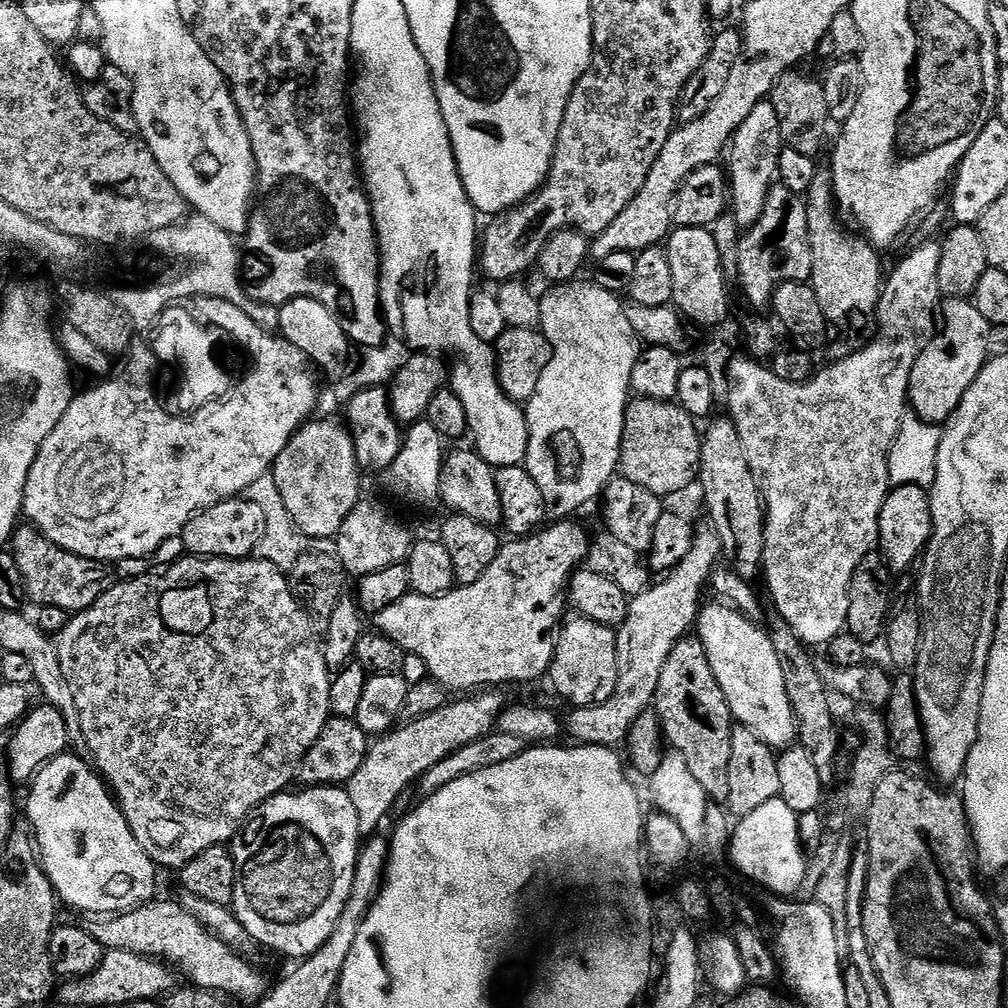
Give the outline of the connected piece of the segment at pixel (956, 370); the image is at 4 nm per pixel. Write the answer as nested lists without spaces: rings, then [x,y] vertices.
[[[948,298],[941,303],[938,316],[942,323],[914,362],[908,383],[908,404],[911,411],[928,424],[943,426],[958,410],[966,390],[990,359],[989,325],[968,298]]]

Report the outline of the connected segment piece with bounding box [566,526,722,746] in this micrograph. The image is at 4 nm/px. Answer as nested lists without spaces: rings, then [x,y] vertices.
[[[711,526],[697,527],[692,537],[690,554],[686,554],[686,558],[682,558],[680,565],[671,569],[661,579],[665,579],[661,584],[653,583],[642,594],[629,599],[628,613],[616,633],[616,645],[618,646],[616,693],[601,704],[586,704],[571,709],[572,713],[569,714],[568,720],[566,716],[566,732],[567,735],[569,732],[576,739],[573,741],[580,744],[603,744],[605,746],[620,746],[627,741],[631,724],[653,705],[655,692],[658,690],[658,680],[662,678],[662,666],[666,666],[666,658],[670,658],[670,650],[674,650],[676,643],[693,631],[696,617],[699,616],[702,607],[700,587],[703,584],[705,587],[710,575],[717,567],[715,564],[720,560],[720,551],[722,551],[720,535],[716,533],[715,528]]]

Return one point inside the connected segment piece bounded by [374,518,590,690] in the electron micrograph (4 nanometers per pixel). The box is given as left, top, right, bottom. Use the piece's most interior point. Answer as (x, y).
(502, 627)

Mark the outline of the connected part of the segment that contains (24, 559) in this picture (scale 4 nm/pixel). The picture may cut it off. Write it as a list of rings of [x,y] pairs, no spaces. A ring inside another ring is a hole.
[[[20,526],[13,531],[10,551],[24,579],[29,601],[40,606],[58,606],[70,614],[84,612],[109,587],[108,572],[99,560],[82,558],[50,542],[37,528]]]

